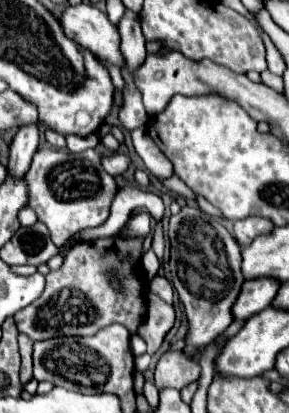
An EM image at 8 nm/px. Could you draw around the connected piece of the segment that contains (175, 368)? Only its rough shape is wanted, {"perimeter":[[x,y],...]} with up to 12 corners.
{"perimeter":[[180,350],[162,354],[154,384],[184,388],[200,366]]}

